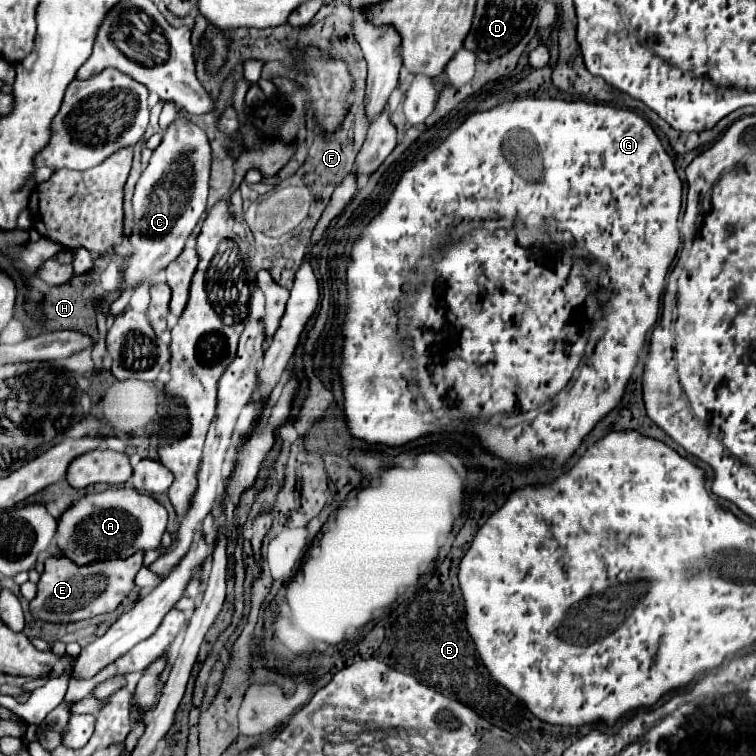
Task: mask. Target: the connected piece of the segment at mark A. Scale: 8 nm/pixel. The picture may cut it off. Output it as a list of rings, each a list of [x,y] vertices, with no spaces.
[[[108,488],[102,492],[88,492],[80,500],[74,500],[58,518],[58,528],[54,536],[54,544],[48,554],[54,558],[66,556],[72,558],[78,566],[86,566],[88,562],[104,560],[104,558],[130,558],[134,552],[158,550],[164,528],[168,522],[168,512],[162,504],[158,504],[150,494],[140,494],[134,488]]]

